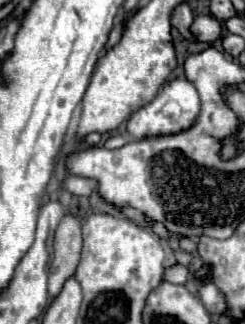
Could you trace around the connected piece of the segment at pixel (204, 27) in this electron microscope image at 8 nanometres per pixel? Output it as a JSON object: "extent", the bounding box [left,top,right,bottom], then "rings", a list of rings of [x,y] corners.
{"extent":[191,16,223,44],"rings":[[[197,16],[191,24],[191,34],[195,36],[197,42],[211,44],[215,38],[223,34],[223,26],[211,16]]]}

